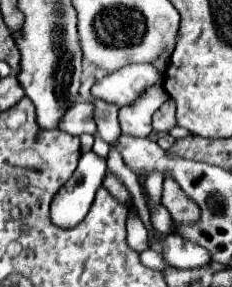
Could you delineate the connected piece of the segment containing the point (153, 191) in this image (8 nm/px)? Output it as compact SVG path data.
M159 172L152 173L145 181L150 202L154 205L161 204L163 181L164 177Z

